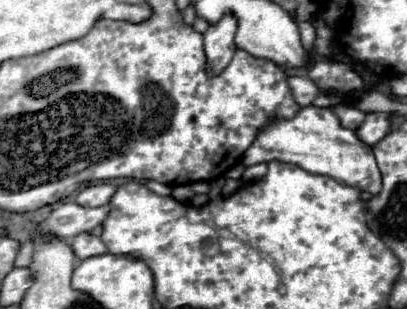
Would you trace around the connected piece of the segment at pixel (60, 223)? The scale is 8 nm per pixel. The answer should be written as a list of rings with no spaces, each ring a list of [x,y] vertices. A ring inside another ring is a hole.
[[[64,202],[50,212],[50,216],[44,220],[44,226],[48,232],[56,236],[74,238],[82,232],[92,232],[94,228],[102,226],[110,210],[112,210],[110,204],[98,208],[84,208],[76,202]]]

